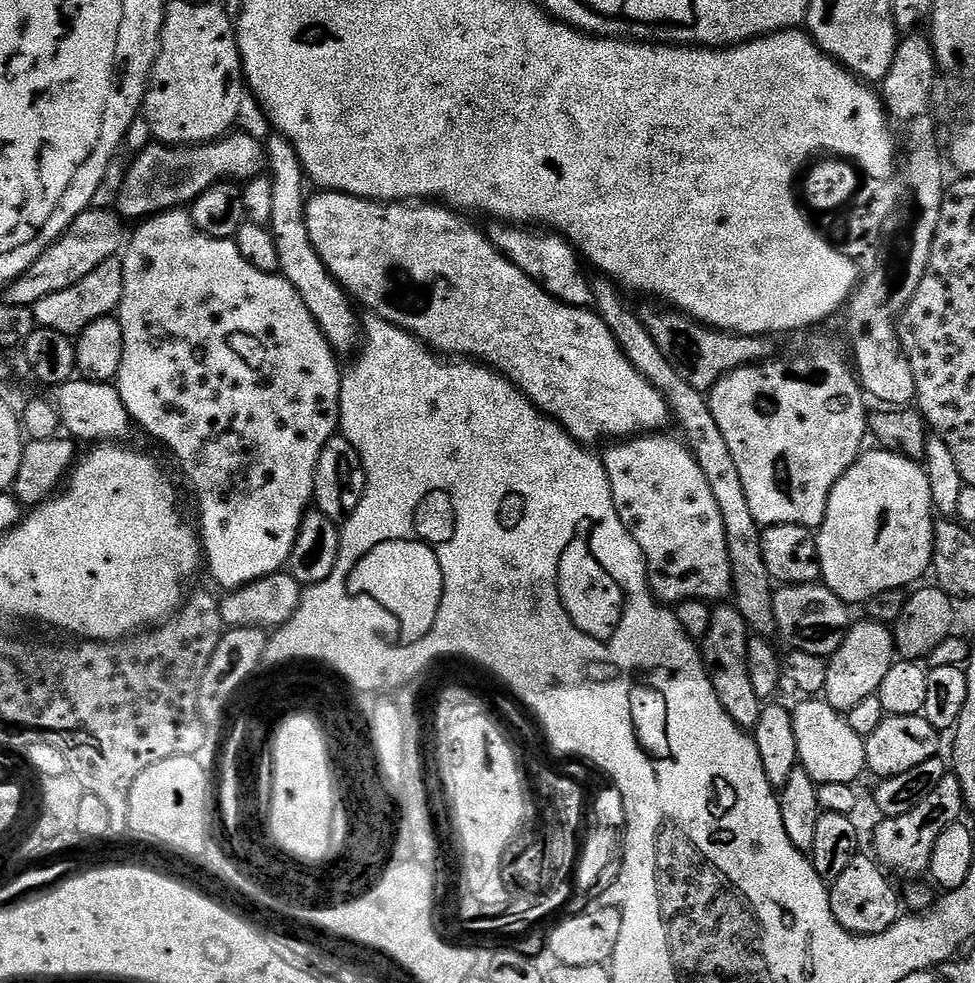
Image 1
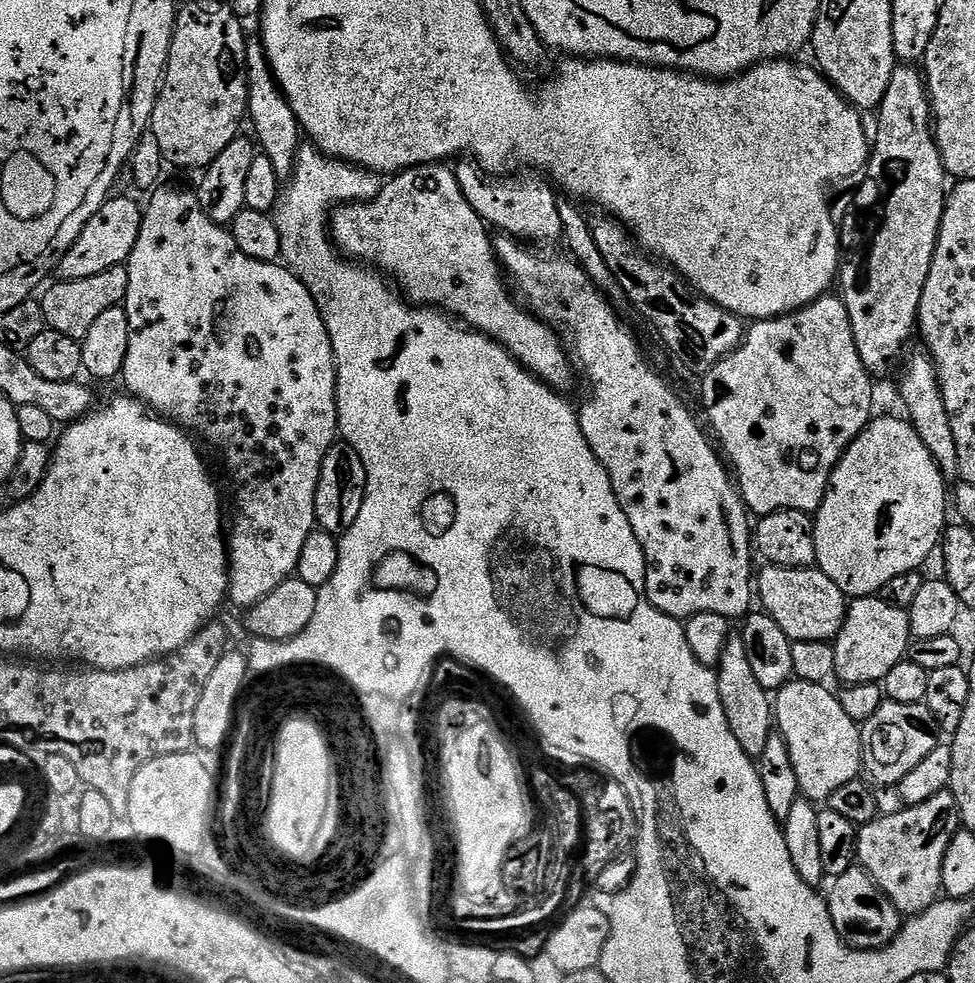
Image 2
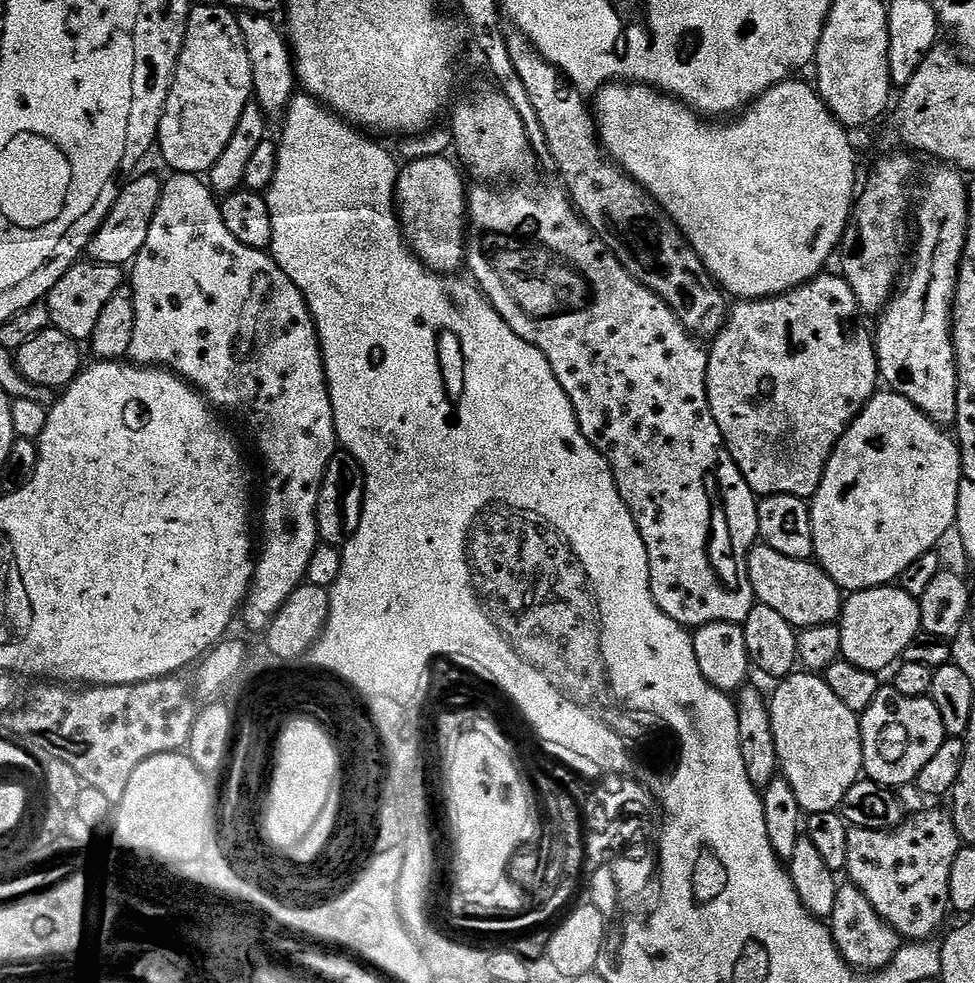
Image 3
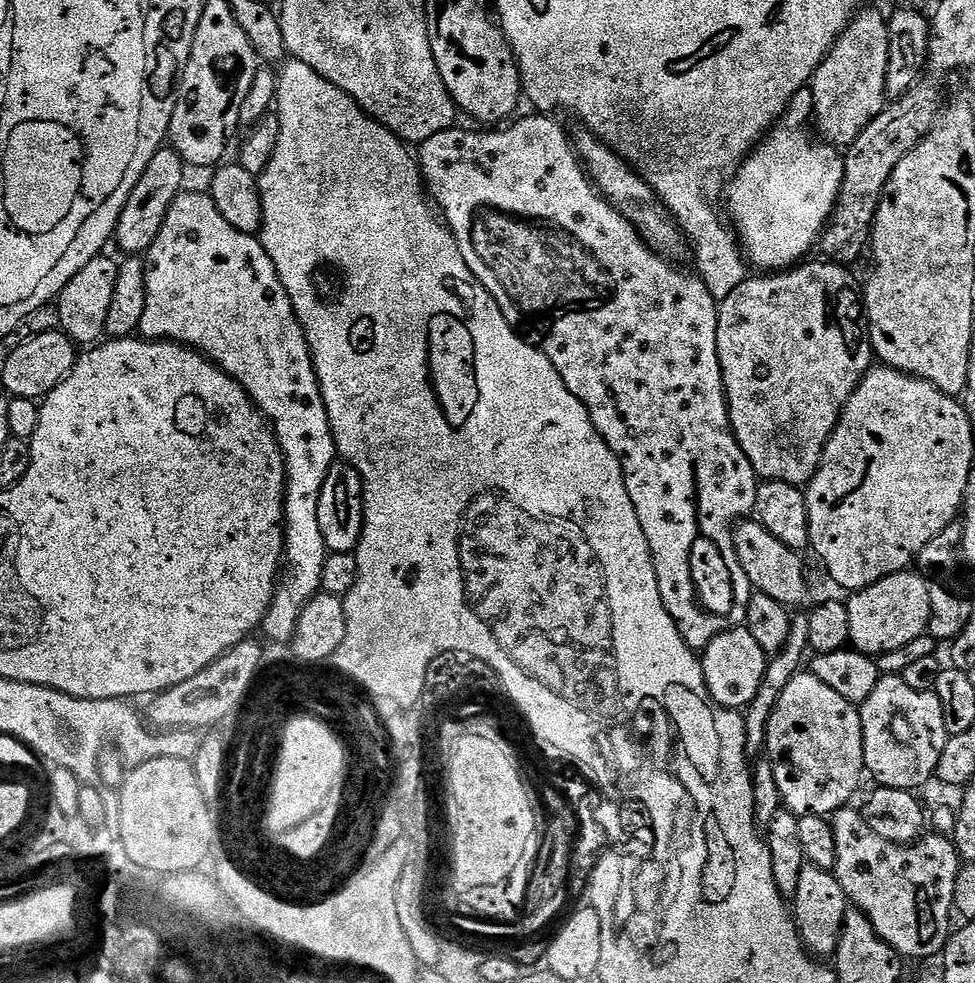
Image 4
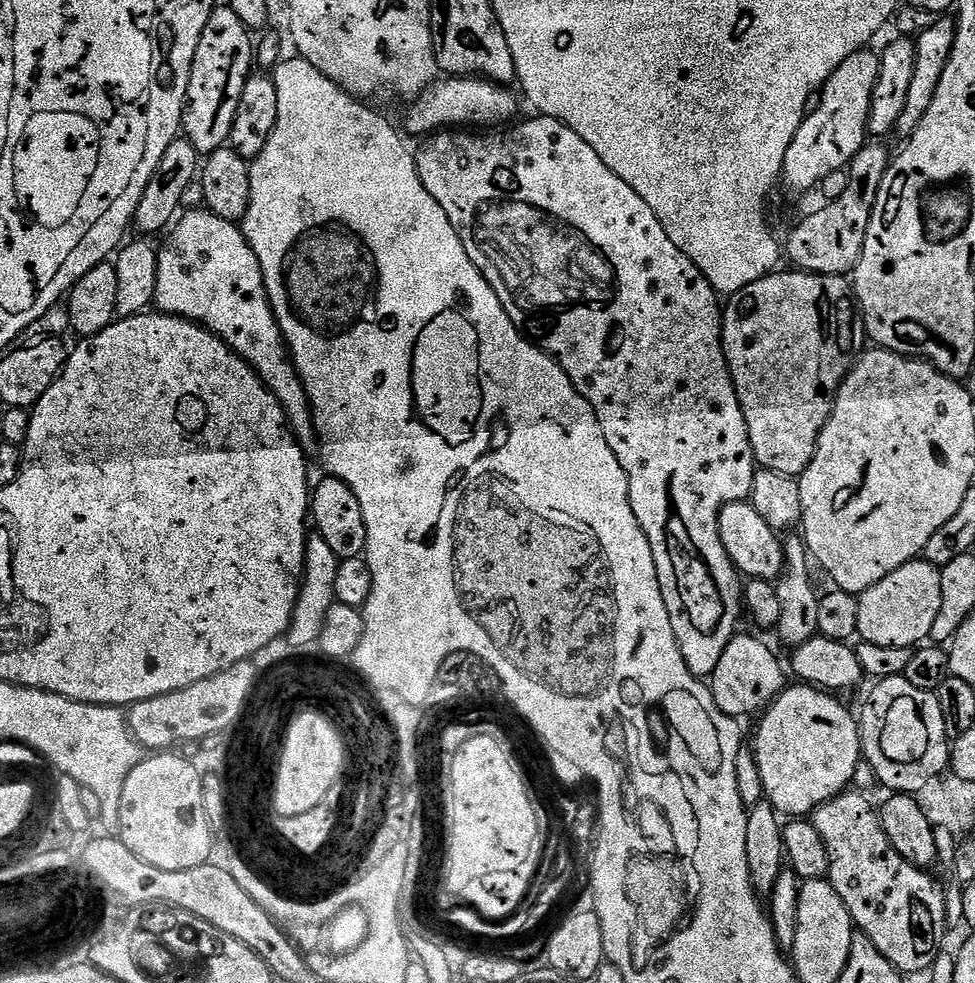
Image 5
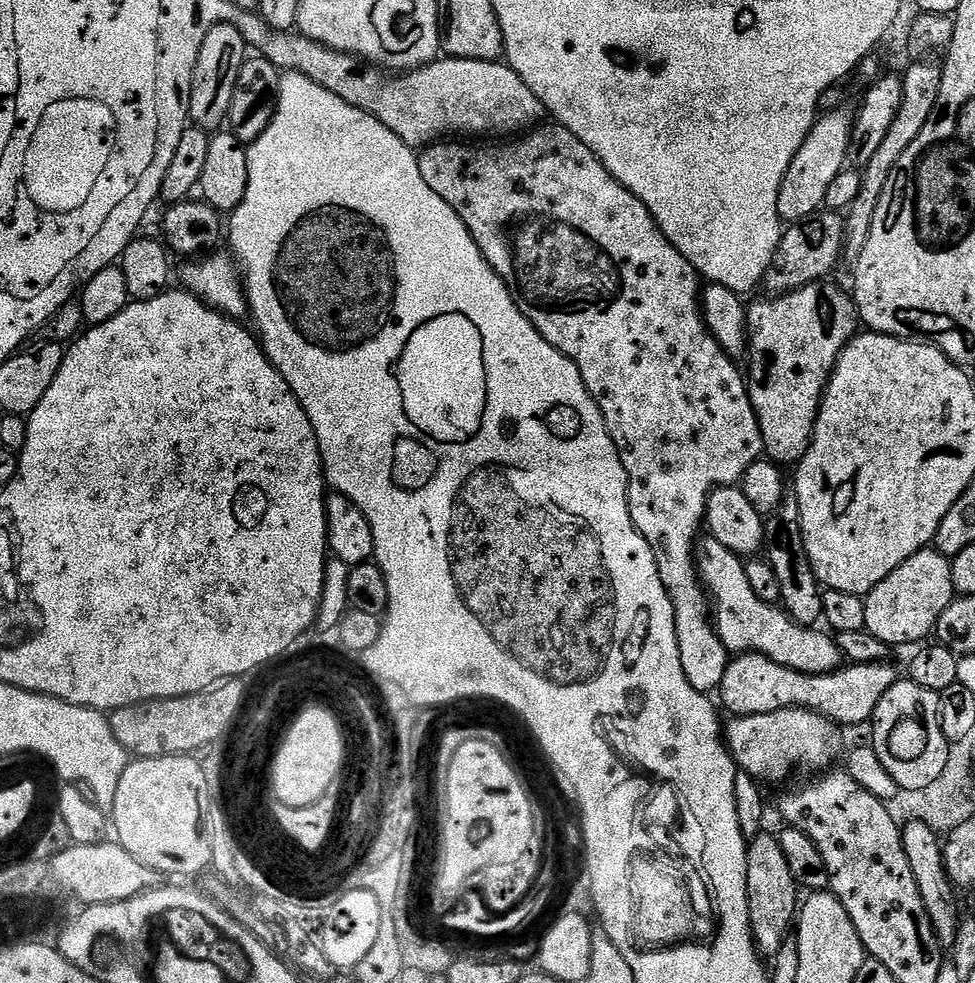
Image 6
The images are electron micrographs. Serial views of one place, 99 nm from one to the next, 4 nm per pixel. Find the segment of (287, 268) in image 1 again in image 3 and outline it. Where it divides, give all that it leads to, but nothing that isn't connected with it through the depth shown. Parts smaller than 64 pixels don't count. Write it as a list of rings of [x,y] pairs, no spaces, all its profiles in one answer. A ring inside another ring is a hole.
[[[240,12],[238,16],[242,30],[242,42],[246,42],[246,54],[250,54],[252,71],[252,94],[255,103],[260,105],[269,118],[283,117],[288,111],[292,97],[297,95],[298,81],[296,66],[285,33],[275,24],[271,15]]]

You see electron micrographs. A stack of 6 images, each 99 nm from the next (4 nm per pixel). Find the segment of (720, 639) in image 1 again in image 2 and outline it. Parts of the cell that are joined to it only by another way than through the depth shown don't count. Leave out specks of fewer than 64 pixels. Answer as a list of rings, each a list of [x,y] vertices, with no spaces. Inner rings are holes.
[[[729,635],[715,674],[718,698],[722,698],[722,710],[726,710],[730,734],[734,734],[738,746],[742,746],[748,756],[760,757],[762,750],[766,750],[766,742],[770,742],[774,734],[774,700],[769,689],[764,688],[762,682],[758,682],[757,676],[754,675],[750,661],[746,659],[746,650],[740,635]]]

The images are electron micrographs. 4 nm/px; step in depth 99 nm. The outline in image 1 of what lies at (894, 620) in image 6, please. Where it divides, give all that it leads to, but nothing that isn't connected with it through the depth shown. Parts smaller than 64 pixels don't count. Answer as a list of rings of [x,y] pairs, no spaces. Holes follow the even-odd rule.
[[[864,618],[861,624],[853,623],[844,636],[842,646],[838,646],[836,653],[828,660],[823,699],[827,700],[835,712],[846,714],[858,706],[862,698],[870,698],[879,693],[886,673],[897,659],[896,640],[889,625],[875,618]]]

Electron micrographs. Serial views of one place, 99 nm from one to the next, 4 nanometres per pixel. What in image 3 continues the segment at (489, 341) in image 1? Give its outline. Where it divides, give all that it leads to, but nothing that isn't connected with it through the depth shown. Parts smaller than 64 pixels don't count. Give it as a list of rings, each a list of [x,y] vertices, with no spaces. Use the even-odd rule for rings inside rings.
[[[442,155],[407,161],[396,184],[396,210],[416,257],[432,272],[456,274],[466,264],[468,192],[464,188],[465,173],[448,159]]]

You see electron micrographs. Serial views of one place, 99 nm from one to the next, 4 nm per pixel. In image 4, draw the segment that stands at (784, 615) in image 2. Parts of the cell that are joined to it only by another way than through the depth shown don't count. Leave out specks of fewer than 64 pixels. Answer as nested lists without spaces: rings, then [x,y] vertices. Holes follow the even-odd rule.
[[[752,518],[735,525],[732,537],[738,562],[746,572],[746,578],[750,578],[753,589],[774,598],[774,602],[784,605],[789,610],[799,609],[799,604],[808,596],[808,580],[804,577],[801,553],[782,546],[782,542],[774,538],[774,534],[770,534]]]

